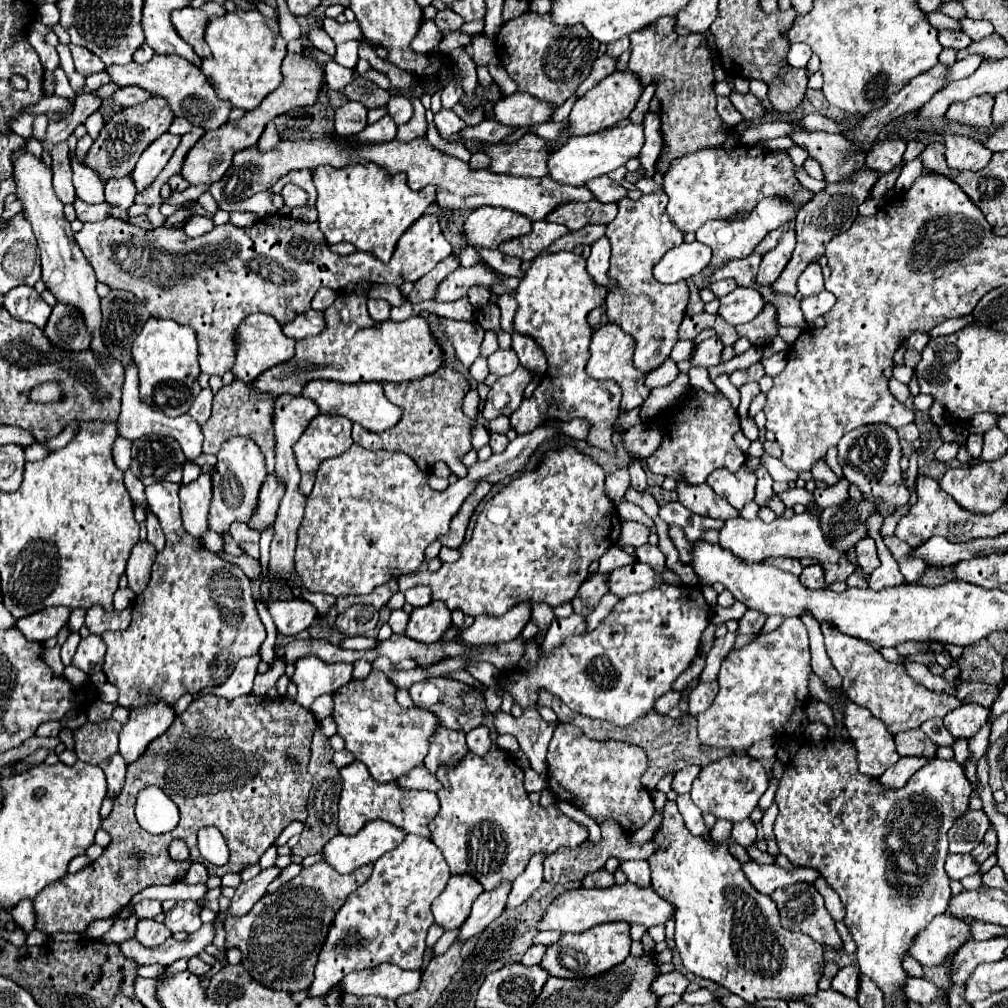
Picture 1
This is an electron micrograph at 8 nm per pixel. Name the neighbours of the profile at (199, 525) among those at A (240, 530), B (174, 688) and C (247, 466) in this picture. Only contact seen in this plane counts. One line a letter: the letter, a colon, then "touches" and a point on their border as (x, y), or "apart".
A: apart
B: touches (182, 519)
C: touches (211, 499)

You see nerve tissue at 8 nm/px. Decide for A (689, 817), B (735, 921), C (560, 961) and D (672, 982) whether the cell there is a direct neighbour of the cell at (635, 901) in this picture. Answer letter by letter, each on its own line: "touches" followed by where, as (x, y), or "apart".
A: apart
B: touches (665, 900)
C: touches (597, 925)
D: apart

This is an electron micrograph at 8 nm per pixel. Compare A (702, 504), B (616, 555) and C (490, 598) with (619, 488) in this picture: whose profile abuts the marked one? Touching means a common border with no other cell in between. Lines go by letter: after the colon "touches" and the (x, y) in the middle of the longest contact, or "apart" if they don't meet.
A: apart
B: apart
C: touches (605, 493)

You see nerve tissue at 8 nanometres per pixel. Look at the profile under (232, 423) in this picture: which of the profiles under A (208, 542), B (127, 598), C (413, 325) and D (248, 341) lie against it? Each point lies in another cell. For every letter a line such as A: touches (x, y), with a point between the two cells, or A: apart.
A: apart
B: apart
C: touches (262, 391)
D: touches (243, 380)

